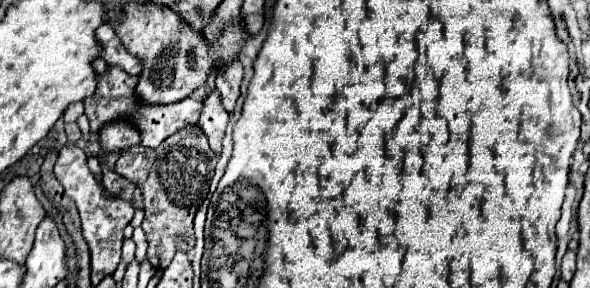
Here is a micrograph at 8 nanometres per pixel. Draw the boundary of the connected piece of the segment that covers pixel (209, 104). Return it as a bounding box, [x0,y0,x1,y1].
[200,91,228,155]

